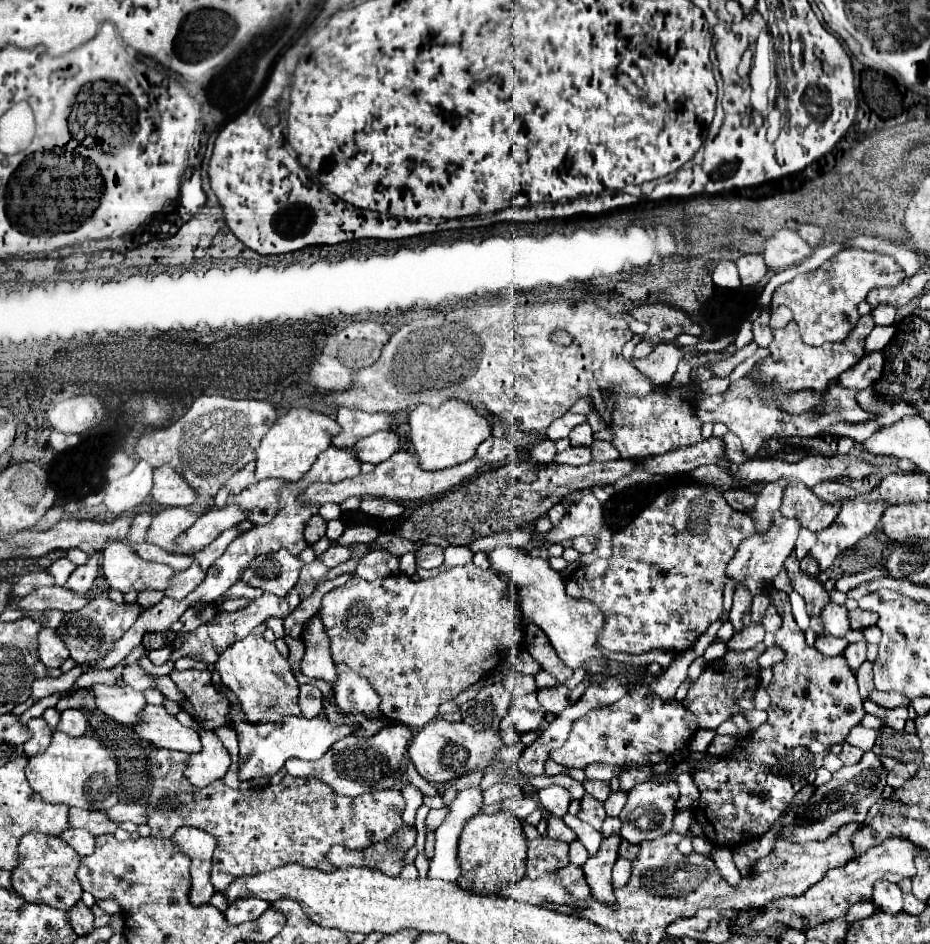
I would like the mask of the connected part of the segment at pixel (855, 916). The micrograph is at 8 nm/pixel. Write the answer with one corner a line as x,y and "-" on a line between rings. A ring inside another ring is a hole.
873,901
858,902
850,906
846,915
848,925
870,916
875,911

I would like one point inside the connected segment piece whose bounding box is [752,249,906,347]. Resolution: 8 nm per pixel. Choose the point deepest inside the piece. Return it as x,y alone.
825,301

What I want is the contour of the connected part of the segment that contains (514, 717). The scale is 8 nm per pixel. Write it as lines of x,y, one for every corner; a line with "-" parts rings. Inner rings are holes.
536,695
514,697
512,705
508,709
508,715
500,721
500,729
516,727
518,733
536,731
540,727
540,723
544,721
544,715
546,715
546,709
542,709

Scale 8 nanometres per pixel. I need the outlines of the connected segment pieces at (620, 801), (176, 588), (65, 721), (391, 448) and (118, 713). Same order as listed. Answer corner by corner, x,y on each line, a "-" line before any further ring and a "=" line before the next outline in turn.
618,791
618,793
612,793
612,795
606,799
604,809
606,809
606,813
608,813
610,817
618,817
620,811
622,811
622,807
624,807
624,803
626,803
626,793
=
192,561
192,565
186,571
180,571
174,575
172,585
164,593
166,593
166,597
184,599
188,593
192,593
204,581
204,577
206,577
206,571
196,561
=
68,709
66,713
62,713
62,719
58,723
58,731
64,731
66,735
72,737
84,735
86,727
88,727
88,717
78,709
=
394,431
372,433
370,437
364,437
362,441
358,441
354,445
354,451
356,451
358,459
366,461
366,463
372,463
372,465
378,465
378,463
386,461
398,449
400,449
398,435
=
94,685
96,705
102,713
116,719
122,725
136,725
142,721
142,709
146,707
144,693
132,689
130,685

